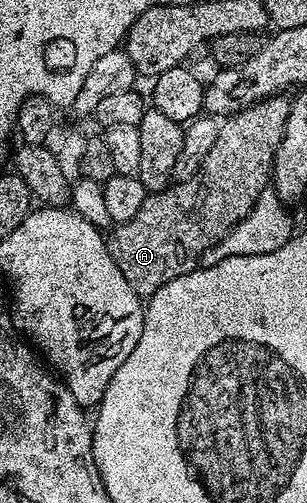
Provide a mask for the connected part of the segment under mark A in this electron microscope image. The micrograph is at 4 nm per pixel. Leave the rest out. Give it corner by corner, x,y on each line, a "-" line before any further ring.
284,95
267,97
242,112
222,119
219,138
215,146
211,146
211,154
199,166
197,173
191,178
170,184
161,192
146,195
139,214
135,214
131,222
118,224
108,233
109,254
137,296
154,296
167,282
194,272
202,254
252,211
260,194
271,184
273,159
285,136
289,117
290,101
285,99

